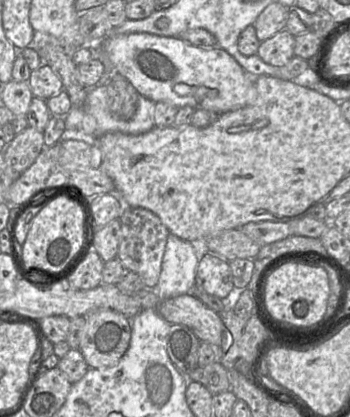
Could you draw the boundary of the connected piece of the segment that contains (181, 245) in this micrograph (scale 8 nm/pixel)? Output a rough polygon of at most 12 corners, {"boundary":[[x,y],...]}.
{"boundary":[[169,234],[158,283],[160,300],[191,293],[198,258]]}

